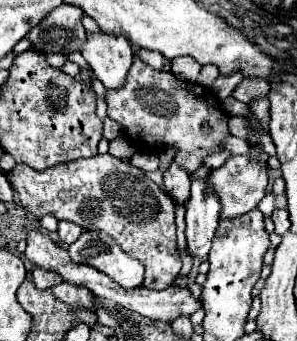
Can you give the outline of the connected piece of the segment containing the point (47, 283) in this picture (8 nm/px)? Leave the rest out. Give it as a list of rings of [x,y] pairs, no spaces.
[[[35,267],[31,279],[35,281],[35,285],[39,285],[39,289],[51,289],[59,283],[59,275],[55,271],[45,271],[39,267]]]

